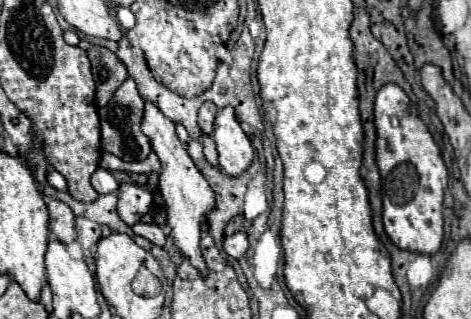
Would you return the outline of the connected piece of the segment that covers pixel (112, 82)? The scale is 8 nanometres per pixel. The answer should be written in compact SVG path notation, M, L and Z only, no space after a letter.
M91 45L89 49L89 59L91 59L91 69L93 69L93 79L97 83L95 91L95 103L97 105L107 105L109 99L113 97L115 89L127 79L127 69L125 65L105 47Z

